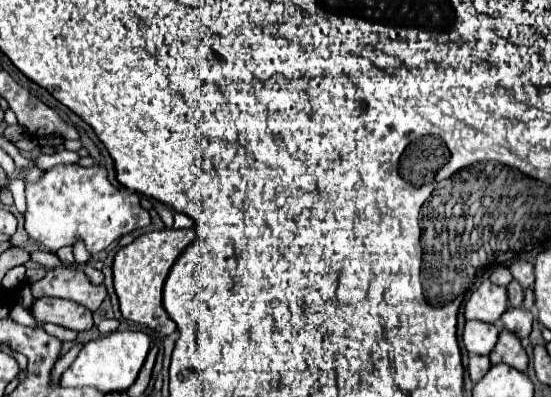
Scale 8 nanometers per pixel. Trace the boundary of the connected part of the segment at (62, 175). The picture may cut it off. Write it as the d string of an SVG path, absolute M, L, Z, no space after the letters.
M56 165L48 169L40 181L26 183L25 193L24 229L52 253L64 245L72 245L80 237L84 239L86 249L94 255L122 235L150 223L148 211L140 207L138 193L114 187L106 177L106 169L98 165Z

